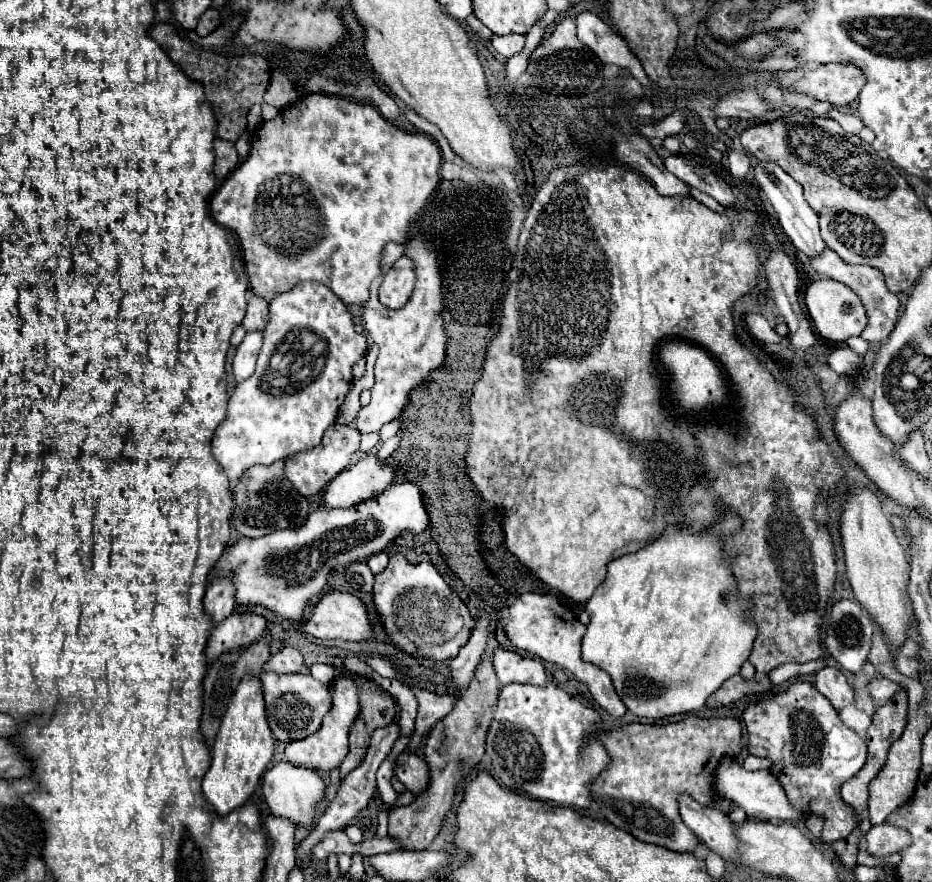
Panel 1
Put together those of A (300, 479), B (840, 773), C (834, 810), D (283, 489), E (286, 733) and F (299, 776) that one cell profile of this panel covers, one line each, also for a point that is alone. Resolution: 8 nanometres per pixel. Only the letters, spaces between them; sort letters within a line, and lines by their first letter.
A
B C
D
E
F

